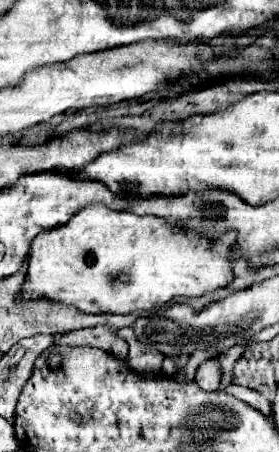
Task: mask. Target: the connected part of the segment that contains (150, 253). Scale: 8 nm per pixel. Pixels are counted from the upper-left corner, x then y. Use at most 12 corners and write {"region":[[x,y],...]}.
{"region":[[89,204],[33,238],[19,302],[133,314],[233,280],[209,238]]}

